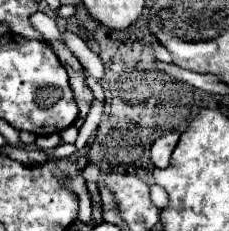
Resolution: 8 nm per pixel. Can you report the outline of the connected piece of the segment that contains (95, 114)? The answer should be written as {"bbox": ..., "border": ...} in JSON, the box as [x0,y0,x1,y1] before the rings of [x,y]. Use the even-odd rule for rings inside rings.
{"bbox":[75,99,104,151],"border":[[[94,99],[91,104],[90,111],[85,119],[85,122],[79,129],[78,137],[75,142],[77,151],[82,149],[87,144],[89,136],[100,123],[103,111],[104,105],[99,100]]]}

